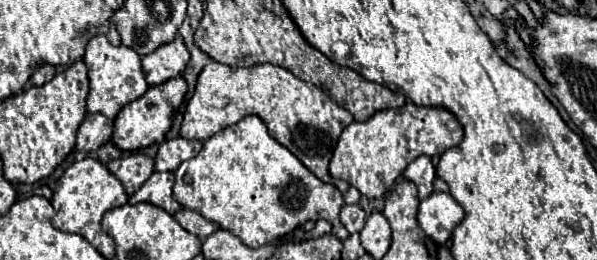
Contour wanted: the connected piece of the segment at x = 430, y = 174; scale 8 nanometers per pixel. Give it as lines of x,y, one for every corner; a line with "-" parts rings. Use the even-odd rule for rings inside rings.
422,155
414,159
406,171
404,177
418,187
418,199
426,199
434,191
434,179
436,179
436,169
432,165
432,159
428,155

